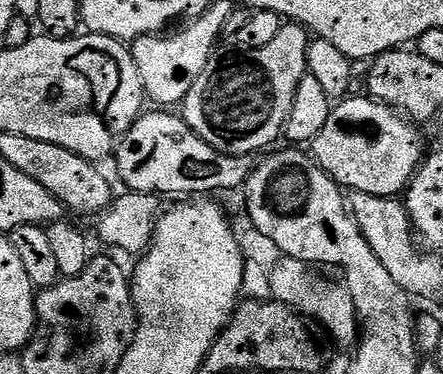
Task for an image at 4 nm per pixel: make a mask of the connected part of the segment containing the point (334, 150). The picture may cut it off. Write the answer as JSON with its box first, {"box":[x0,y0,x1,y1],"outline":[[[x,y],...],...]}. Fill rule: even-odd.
{"box":[309,94,425,197],"outline":[[[363,94],[354,96],[344,98],[332,107],[329,122],[325,122],[321,134],[317,134],[317,138],[309,145],[310,155],[344,190],[350,190],[352,193],[364,192],[374,196],[398,197],[411,183],[415,171],[423,162],[425,155],[423,136],[415,129],[418,127],[410,119],[404,118],[388,104],[381,104]]]}

